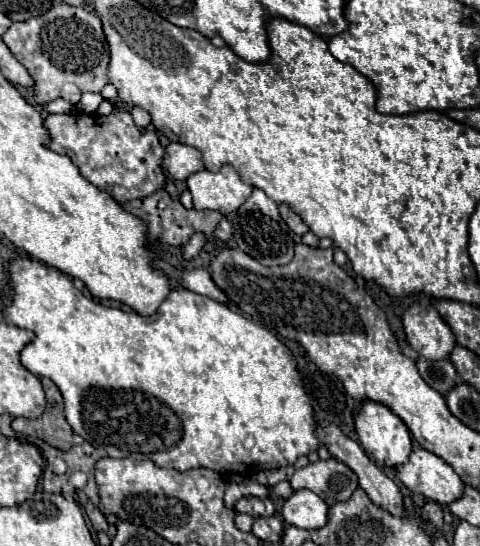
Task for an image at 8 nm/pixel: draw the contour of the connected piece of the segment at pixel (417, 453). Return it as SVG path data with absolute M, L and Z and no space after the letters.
M424 448L412 450L408 462L396 466L394 470L412 494L422 494L440 504L450 504L460 498L460 492L464 492L464 482L452 466Z

